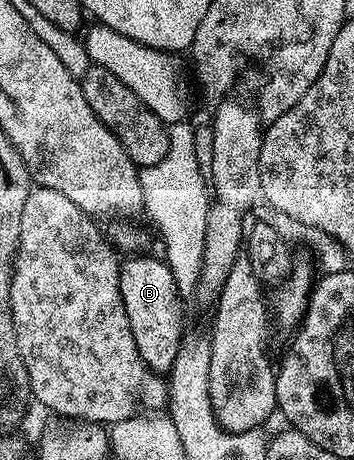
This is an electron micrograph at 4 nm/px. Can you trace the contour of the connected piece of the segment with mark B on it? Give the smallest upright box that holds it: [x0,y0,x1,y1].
[119,253,186,372]

